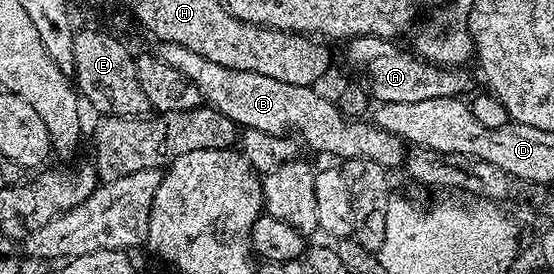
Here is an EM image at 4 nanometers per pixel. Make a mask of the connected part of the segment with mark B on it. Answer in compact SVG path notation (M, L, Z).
M172 42L162 43L157 53L165 60L165 64L177 68L177 72L197 84L197 88L203 93L204 103L233 120L236 127L266 134L298 136L301 142L303 137L304 144L317 153L332 154L338 160L364 158L388 168L404 165L409 153L408 143L393 132L385 132L385 128L375 125L374 121L359 122L363 120L348 116L334 101L330 102L325 95L318 94L315 86L285 84L257 72L225 68L221 64L213 64L213 60L205 60L205 56L197 56L197 52L189 52L189 48L181 44Z

